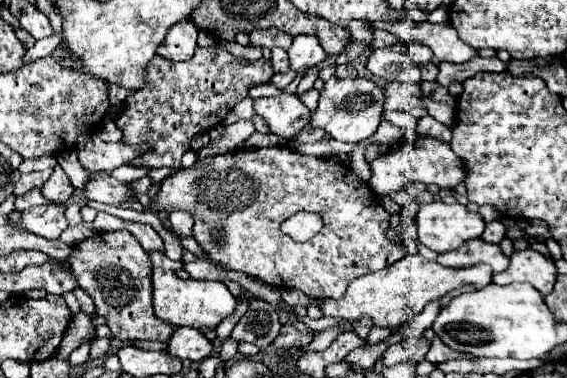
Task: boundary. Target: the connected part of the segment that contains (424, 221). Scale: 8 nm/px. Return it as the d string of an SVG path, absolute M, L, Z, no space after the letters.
M434 200L420 206L416 228L418 240L430 250L442 254L462 246L466 240L478 238L484 232L484 220L478 212L470 212L462 204Z

